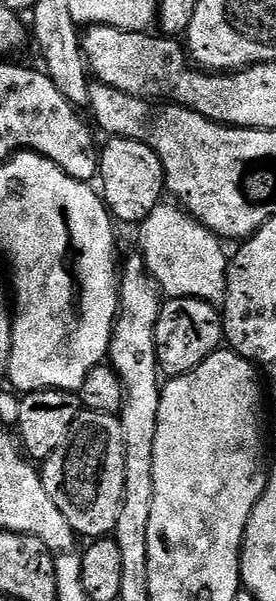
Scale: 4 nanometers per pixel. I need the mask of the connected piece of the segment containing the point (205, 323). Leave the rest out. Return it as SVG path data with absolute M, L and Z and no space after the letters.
M172 297L162 302L155 328L155 346L160 370L168 378L193 371L205 363L209 355L220 352L224 341L223 318L216 306L196 297Z

